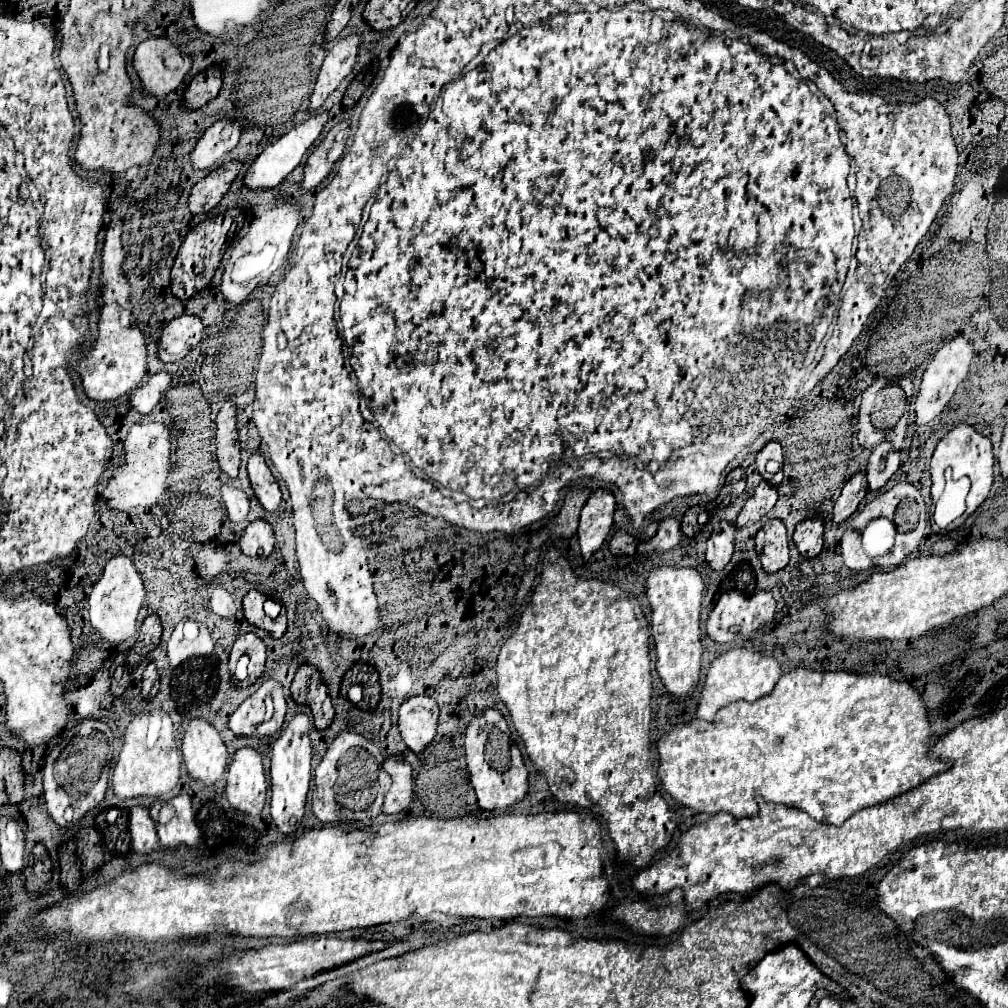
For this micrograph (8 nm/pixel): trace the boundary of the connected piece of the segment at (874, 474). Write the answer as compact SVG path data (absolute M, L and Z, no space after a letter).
M882 441L870 455L866 473L868 473L868 491L878 491L884 483L896 473L900 465L900 451L892 449L890 441Z

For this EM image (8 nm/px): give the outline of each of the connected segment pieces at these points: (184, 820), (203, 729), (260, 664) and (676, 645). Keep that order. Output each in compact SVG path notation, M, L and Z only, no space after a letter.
M184 793L176 795L174 799L170 799L170 805L176 809L176 813L168 823L158 821L158 813L160 813L160 807L162 807L160 801L156 801L150 807L150 815L156 821L160 843L168 849L178 847L180 843L198 845L200 827L196 827L196 823L194 823L194 811L192 811L192 805L190 805L190 797L184 795Z
M190 719L182 739L182 755L194 779L216 783L224 769L228 751L220 733L206 719Z
M248 631L248 633L242 633L242 635L236 639L236 643L234 643L232 651L230 651L230 673L234 673L236 661L238 661L238 657L240 657L242 653L248 653L248 655L250 655L248 677L240 683L242 687L246 687L246 685L254 683L254 681L262 675L262 671L264 671L266 645L264 645L264 641L262 641L258 635L254 635L254 633L250 633L250 631Z
M658 565L648 571L646 577L646 597L652 607L652 637L656 647L656 671L668 689L670 697L688 697L698 679L700 679L700 657L702 657L702 645L700 645L700 603L702 603L702 577L694 567L670 567L670 565Z

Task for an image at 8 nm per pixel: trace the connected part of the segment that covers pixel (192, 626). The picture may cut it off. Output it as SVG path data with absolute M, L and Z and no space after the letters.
M192 621L190 623L178 623L170 641L168 641L168 657L170 657L170 665L176 667L182 663L182 659L200 655L200 657L208 657L214 653L214 643L210 637L210 631L204 623Z

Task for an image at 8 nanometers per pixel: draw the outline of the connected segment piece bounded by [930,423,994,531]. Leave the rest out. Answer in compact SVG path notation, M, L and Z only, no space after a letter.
M958 423L952 431L948 431L936 445L936 451L932 455L932 463L930 463L930 473L942 473L946 467L952 467L954 475L968 475L970 481L972 481L972 487L968 491L968 497L966 497L966 513L962 517L958 517L950 527L948 531L960 527L964 523L964 519L974 513L978 509L978 505L988 497L990 493L990 487L992 487L992 465L994 465L994 459L992 459L992 443L988 437L984 437L980 431L976 431L976 427L968 425L968 423Z

